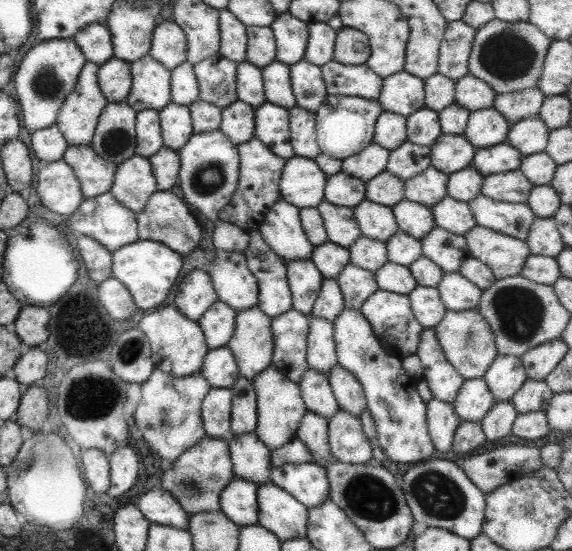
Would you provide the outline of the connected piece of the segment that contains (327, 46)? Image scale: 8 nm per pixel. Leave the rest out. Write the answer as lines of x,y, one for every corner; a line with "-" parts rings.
310,22
307,31
304,60
321,67
332,60
336,31
321,22

